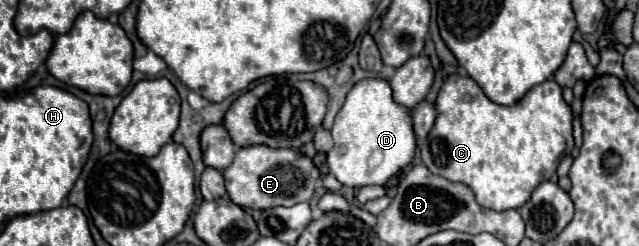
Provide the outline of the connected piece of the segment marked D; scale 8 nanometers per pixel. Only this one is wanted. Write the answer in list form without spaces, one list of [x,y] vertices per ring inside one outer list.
[[[363,79],[349,91],[345,105],[335,117],[331,135],[335,145],[327,153],[327,165],[345,187],[385,185],[415,155],[415,133],[409,121],[409,109],[393,101],[391,87],[385,79]]]

